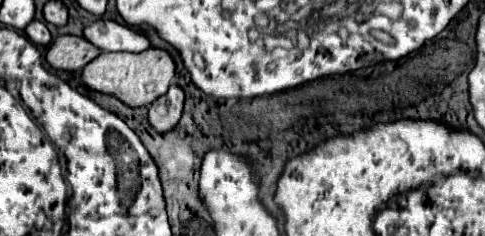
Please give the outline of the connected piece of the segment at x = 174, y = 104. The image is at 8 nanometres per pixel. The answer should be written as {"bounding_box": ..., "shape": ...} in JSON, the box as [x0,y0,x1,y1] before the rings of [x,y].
{"bounding_box":[148,84,184,134],"shape":[[[176,84],[170,86],[170,90],[156,98],[150,106],[148,106],[148,118],[150,118],[150,126],[162,134],[162,132],[170,132],[170,128],[174,128],[180,122],[182,116],[182,106],[184,106],[184,90]]]}

